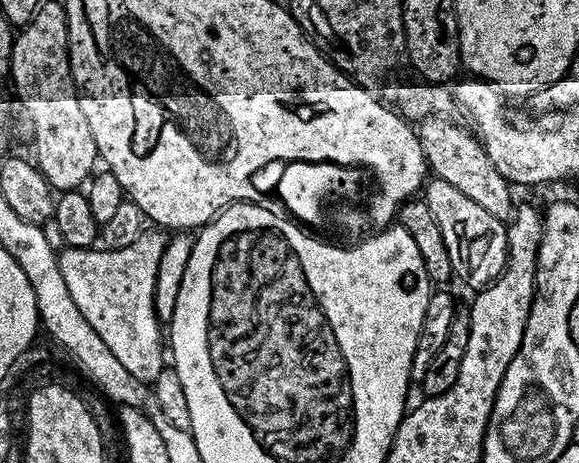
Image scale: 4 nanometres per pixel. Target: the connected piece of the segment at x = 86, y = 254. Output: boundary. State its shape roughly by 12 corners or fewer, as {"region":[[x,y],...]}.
{"region":[[169,238],[64,247],[66,291],[136,381],[166,369],[154,287]]}

